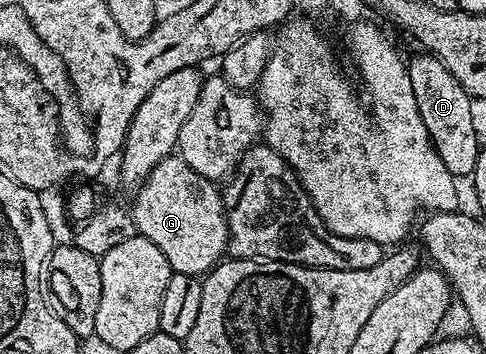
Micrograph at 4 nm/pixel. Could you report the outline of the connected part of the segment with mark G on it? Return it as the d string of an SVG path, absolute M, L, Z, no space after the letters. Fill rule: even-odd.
M182 157L161 159L138 186L135 206L130 206L131 219L138 236L149 239L169 263L172 273L199 277L206 275L224 260L229 249L225 201L216 182L197 175Z

